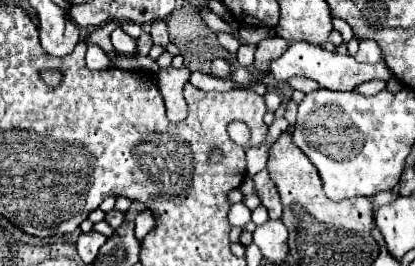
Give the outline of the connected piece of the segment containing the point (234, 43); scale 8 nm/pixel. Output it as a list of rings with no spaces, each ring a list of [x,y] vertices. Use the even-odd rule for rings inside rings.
[[[220,32],[217,34],[217,38],[220,44],[225,48],[231,56],[235,56],[240,47],[240,42],[236,40],[231,34],[226,32]]]

